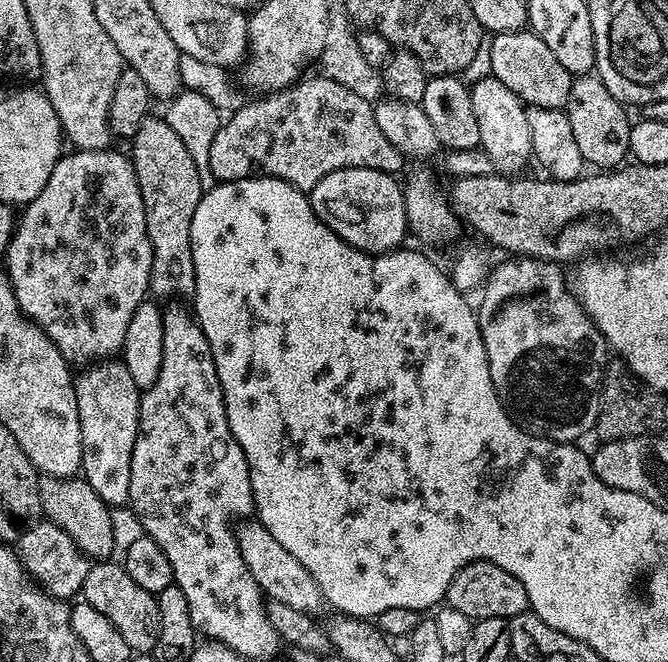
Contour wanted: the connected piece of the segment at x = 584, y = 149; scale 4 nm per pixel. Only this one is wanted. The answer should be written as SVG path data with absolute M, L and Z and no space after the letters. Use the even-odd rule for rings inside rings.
M589 74L573 79L566 111L570 118L574 143L578 145L585 165L592 167L593 164L593 169L596 170L615 170L629 159L632 124L624 113L627 112L625 105L621 104L618 98L614 98L610 90L606 90L599 76Z

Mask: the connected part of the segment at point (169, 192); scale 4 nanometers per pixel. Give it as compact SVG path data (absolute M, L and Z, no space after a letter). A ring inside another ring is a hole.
M149 114L144 119L138 134L131 136L130 144L130 159L138 178L142 206L146 206L146 234L152 247L148 283L151 295L160 302L184 298L180 296L195 297L196 271L190 222L194 222L194 210L198 210L198 202L206 191L198 178L198 166L194 166L194 158L190 158L190 150L186 150L182 138L170 130L167 119L160 117L159 120L156 114Z

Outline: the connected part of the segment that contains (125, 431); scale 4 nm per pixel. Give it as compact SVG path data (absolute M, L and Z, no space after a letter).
M109 358L85 367L75 377L78 418L82 430L82 480L109 506L127 505L130 494L130 462L140 429L142 390L119 359Z

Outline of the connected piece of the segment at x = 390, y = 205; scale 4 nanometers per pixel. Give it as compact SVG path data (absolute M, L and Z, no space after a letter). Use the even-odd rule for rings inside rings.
M343 168L326 174L318 182L318 186L310 189L310 199L314 214L334 234L342 237L350 246L354 246L363 252L379 254L399 249L400 244L408 232L408 219L406 218L406 206L404 205L404 193L401 185L396 185L397 177L387 172L370 170L369 168Z

